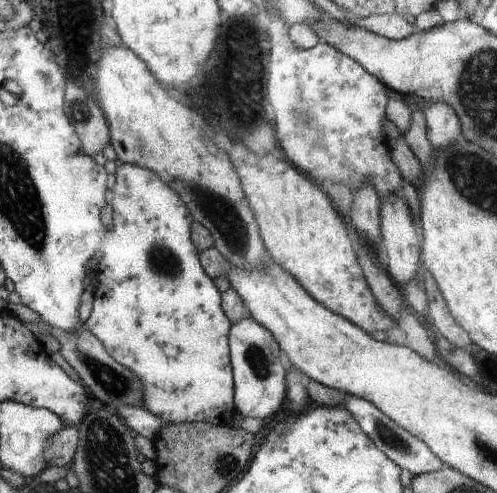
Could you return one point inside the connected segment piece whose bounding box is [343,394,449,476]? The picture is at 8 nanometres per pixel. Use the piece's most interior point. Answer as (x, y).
(408, 452)

